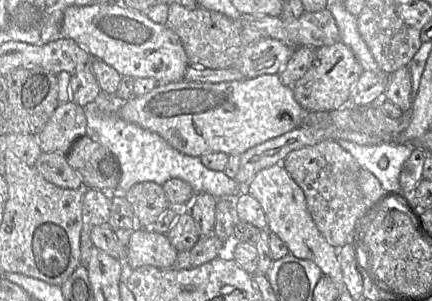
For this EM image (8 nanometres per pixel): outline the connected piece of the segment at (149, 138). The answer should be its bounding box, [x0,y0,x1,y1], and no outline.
[84,92,244,199]

